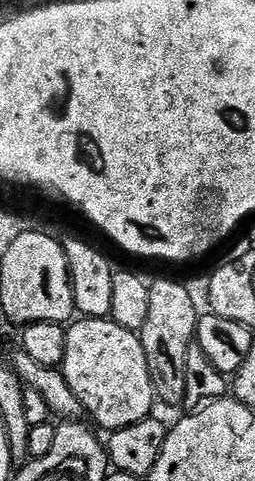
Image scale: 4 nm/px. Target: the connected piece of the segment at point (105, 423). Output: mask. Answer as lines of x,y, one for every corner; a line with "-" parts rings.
81,317
67,327
62,369
66,384
70,384
87,417
92,417
91,421
101,431
111,432
138,424
153,413
152,405
157,405
150,364
146,364
146,352
139,333
122,328
122,324
112,321
111,317

